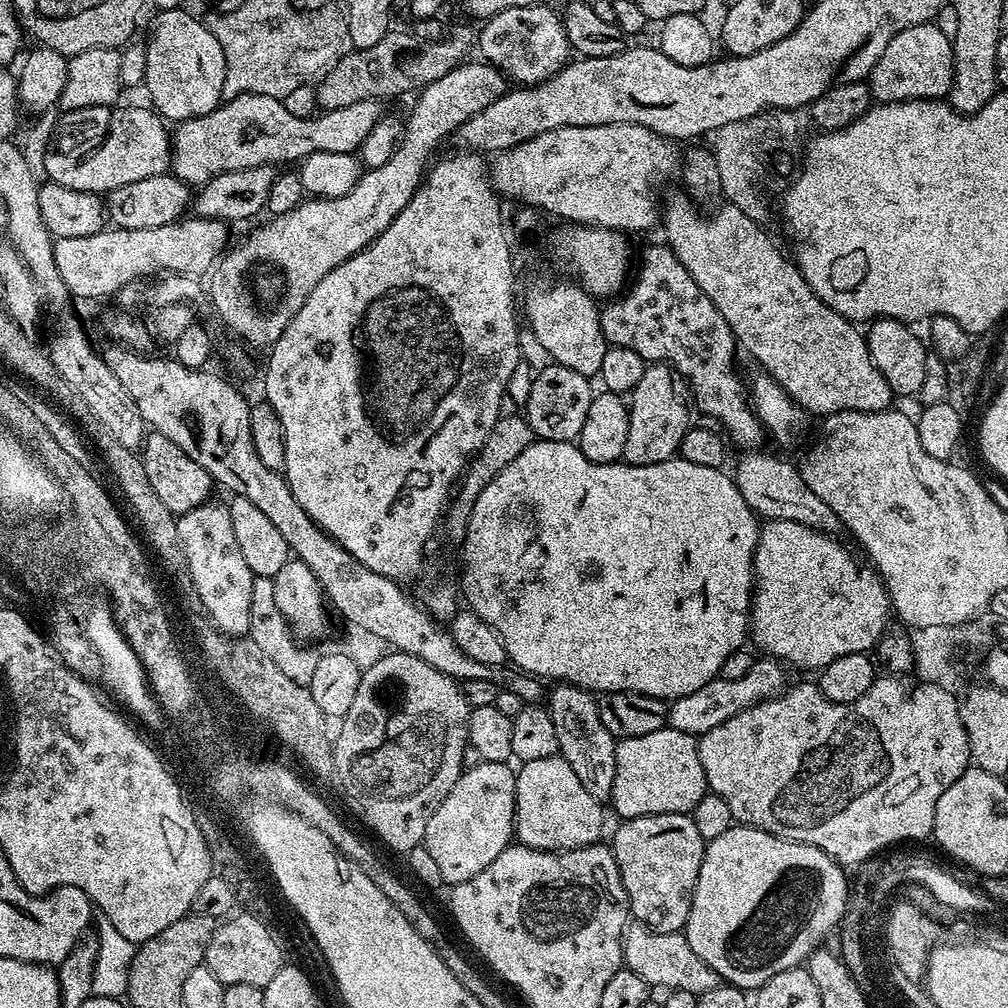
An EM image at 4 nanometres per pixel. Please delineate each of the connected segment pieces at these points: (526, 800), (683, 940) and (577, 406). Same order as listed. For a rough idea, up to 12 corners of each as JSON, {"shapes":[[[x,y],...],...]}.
{"shapes":[[[559,754],[516,772],[514,836],[565,852],[597,843],[601,801]],[[624,930],[624,963],[653,989],[714,990],[683,931]],[[549,363],[528,388],[533,437],[575,441],[589,377]]]}

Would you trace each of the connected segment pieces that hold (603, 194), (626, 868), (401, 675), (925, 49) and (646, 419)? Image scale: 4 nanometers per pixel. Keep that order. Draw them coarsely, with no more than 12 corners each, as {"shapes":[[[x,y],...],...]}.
{"shapes":[[[637,124],[546,130],[492,187],[578,226],[657,227],[682,152]],[[691,815],[617,823],[631,915],[691,901],[706,842]],[[395,650],[360,673],[333,762],[396,852],[466,767],[470,705]],[[929,22],[899,32],[866,83],[873,101],[939,100],[952,41]],[[667,363],[645,367],[627,401],[623,463],[679,453],[689,401]]]}

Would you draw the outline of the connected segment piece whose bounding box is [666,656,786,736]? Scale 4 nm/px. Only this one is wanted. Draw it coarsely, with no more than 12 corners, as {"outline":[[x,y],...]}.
{"outline":[[759,657],[669,705],[667,725],[701,736],[777,695],[785,667]]}

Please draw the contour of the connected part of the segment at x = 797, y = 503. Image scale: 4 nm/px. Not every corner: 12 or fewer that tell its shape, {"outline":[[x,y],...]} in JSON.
{"outline":[[748,450],[734,479],[757,517],[836,534],[799,467]]}

